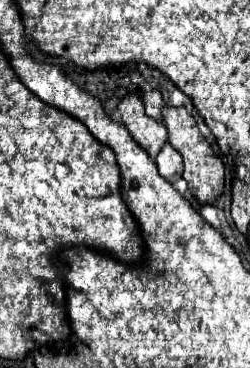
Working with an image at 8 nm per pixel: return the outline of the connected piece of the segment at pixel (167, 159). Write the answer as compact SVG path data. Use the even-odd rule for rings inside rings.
M164 144L164 148L160 150L160 154L156 158L156 166L158 166L160 176L164 176L172 184L182 178L182 170L184 170L182 156L170 144Z

